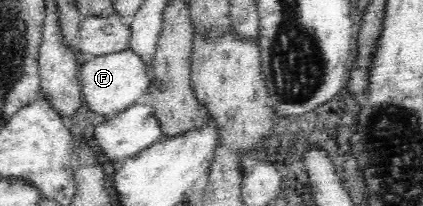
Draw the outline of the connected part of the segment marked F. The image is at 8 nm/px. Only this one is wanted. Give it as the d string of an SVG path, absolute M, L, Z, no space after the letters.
M132 47L112 54L94 56L79 66L82 81L81 97L84 98L92 112L106 118L116 115L119 110L136 104L152 84L151 69L153 65L146 61Z

